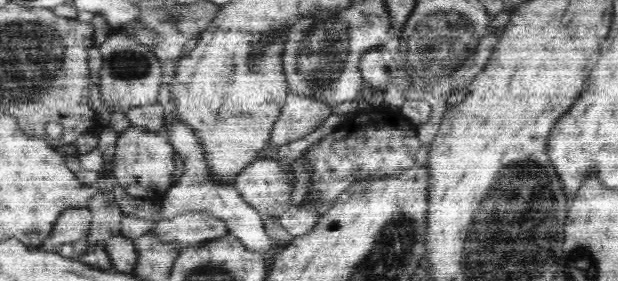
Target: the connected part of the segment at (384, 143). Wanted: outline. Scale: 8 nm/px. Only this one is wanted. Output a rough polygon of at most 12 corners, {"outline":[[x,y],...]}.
{"outline":[[400,110],[355,113],[303,152],[300,205],[326,214],[357,180],[413,166]]}

